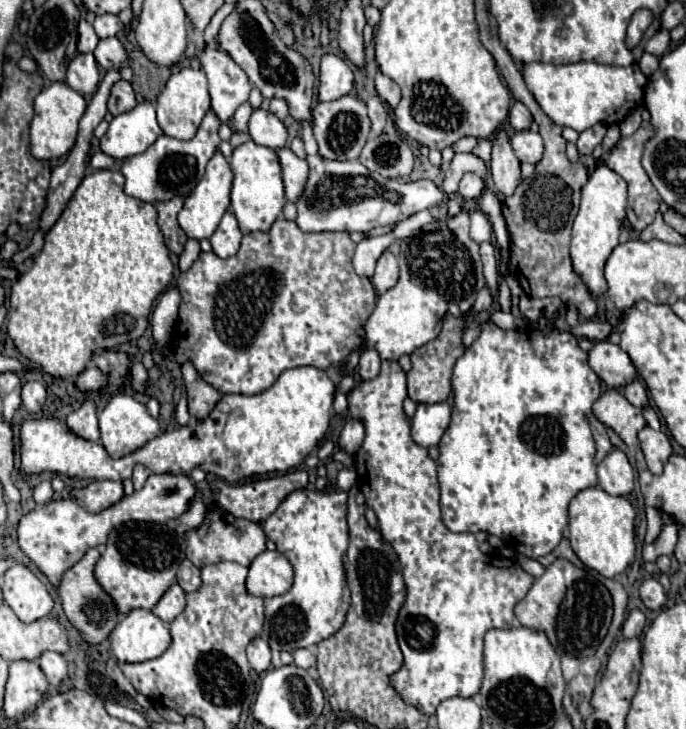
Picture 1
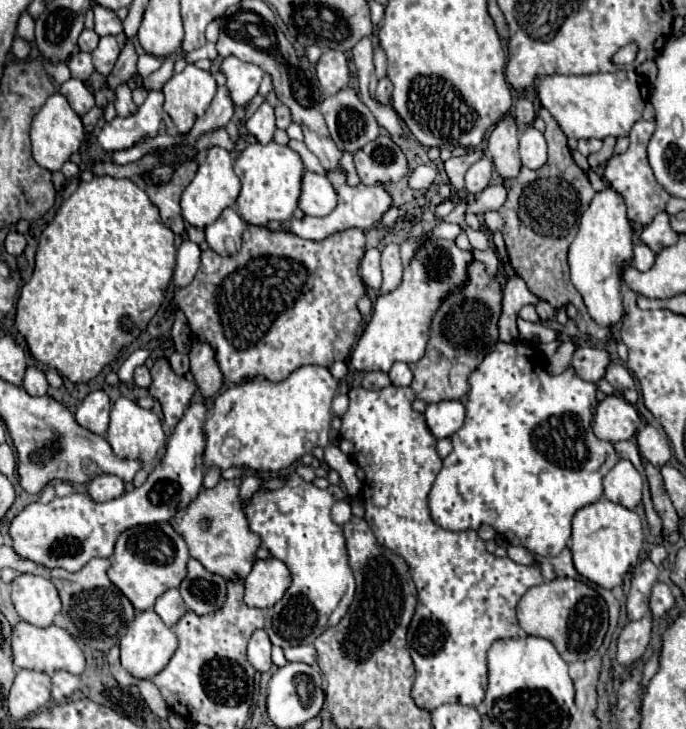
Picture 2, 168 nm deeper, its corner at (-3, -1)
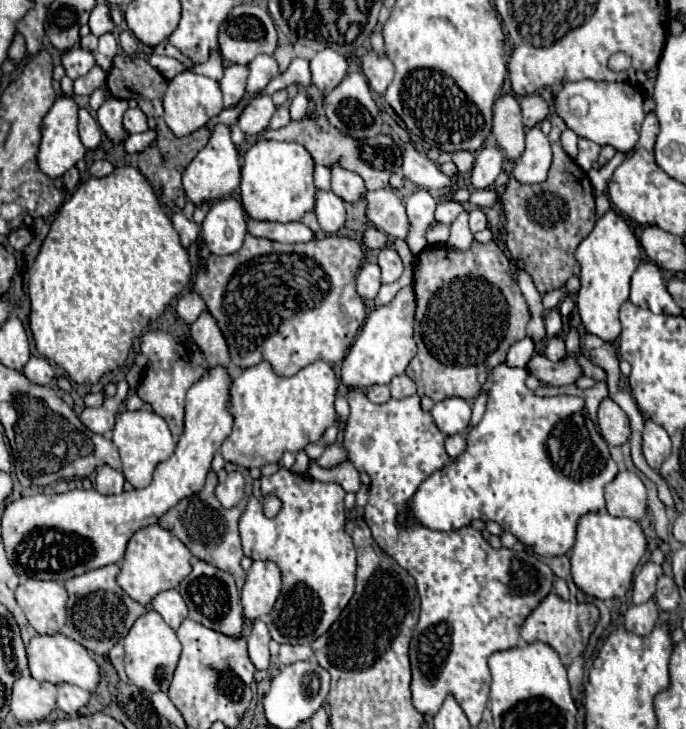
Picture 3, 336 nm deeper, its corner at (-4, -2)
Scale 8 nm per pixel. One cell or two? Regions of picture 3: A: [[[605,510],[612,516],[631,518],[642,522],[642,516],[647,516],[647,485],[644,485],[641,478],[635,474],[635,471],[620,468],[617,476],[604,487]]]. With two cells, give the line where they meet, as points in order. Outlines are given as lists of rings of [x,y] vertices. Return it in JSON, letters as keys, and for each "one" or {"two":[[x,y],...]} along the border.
{"A":"one"}

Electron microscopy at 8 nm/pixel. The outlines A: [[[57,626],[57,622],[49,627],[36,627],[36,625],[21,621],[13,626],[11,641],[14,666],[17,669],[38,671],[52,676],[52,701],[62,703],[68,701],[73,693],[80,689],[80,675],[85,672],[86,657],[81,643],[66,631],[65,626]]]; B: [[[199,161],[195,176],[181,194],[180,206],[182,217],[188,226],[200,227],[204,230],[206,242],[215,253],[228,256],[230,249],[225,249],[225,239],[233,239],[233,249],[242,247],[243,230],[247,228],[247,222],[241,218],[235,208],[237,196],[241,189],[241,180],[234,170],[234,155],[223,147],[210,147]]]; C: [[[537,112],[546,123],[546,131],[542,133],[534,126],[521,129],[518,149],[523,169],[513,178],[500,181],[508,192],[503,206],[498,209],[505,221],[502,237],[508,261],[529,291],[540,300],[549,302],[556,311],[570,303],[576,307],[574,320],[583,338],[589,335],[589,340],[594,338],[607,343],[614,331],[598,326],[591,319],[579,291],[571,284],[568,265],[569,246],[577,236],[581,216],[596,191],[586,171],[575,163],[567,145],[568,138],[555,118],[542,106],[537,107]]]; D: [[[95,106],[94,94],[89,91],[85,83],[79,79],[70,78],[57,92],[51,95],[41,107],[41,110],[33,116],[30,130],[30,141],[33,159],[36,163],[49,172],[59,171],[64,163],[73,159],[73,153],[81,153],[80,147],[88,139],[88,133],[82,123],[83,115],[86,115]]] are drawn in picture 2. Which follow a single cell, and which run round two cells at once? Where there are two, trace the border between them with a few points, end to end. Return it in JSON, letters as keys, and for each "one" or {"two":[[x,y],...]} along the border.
{"A":{"two":[[52,675],[56,670],[62,669],[79,676]]},"B":{"two":[[234,206],[227,206],[216,219],[203,229]]},"C":{"two":[[544,133],[547,146],[546,162],[538,169],[523,169]]},"D":{"two":[[57,92],[69,105],[81,118]]}}

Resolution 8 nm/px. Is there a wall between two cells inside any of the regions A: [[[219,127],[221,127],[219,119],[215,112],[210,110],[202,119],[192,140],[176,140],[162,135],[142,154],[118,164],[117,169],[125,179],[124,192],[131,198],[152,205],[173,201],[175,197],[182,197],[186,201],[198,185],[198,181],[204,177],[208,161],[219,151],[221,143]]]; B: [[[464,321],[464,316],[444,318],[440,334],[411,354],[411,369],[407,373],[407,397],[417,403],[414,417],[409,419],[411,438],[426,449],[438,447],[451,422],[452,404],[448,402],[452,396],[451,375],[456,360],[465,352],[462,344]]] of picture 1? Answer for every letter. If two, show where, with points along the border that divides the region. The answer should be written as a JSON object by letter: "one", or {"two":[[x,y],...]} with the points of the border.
{"A":"one","B":{"two":[[447,401],[432,403],[417,403]]}}

